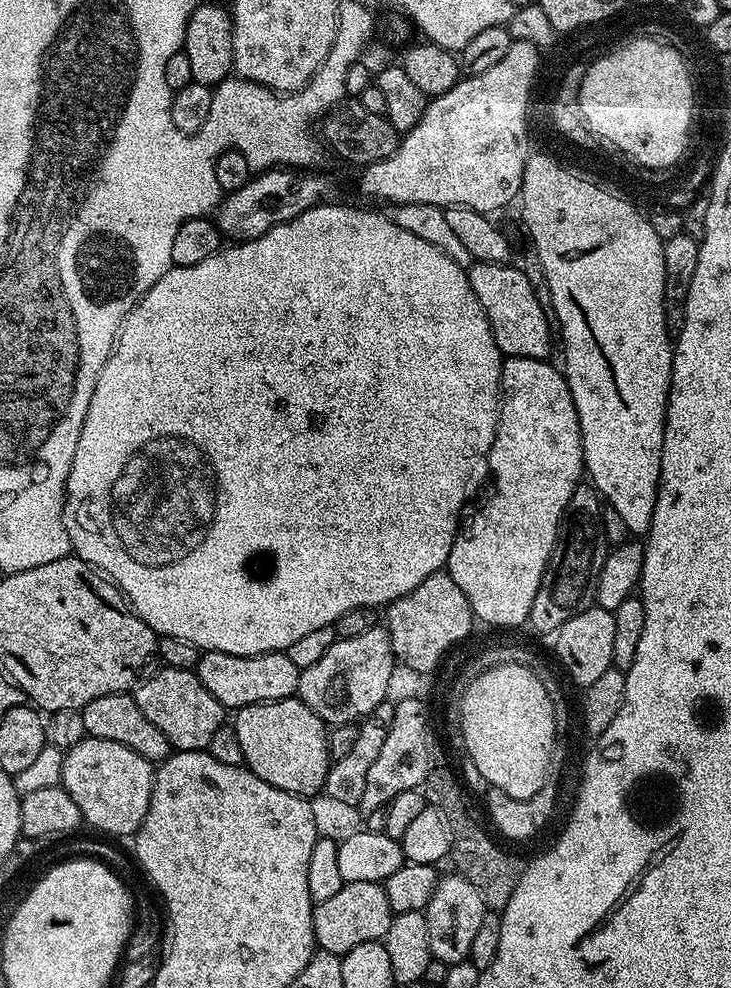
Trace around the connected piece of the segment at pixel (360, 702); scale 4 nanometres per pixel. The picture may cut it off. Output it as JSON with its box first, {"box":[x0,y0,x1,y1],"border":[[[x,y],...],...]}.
{"box":[298,626,398,725],"border":[[[377,626],[345,640],[337,638],[319,662],[301,671],[298,698],[310,706],[325,725],[356,724],[369,716],[374,706],[389,699],[388,687],[396,668],[398,661],[392,652],[387,627]]]}

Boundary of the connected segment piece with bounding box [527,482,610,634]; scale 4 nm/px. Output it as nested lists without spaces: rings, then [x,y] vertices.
[[[581,482],[576,485],[574,494],[570,494],[570,502],[564,508],[564,517],[560,520],[560,533],[556,535],[556,545],[548,565],[544,571],[542,582],[538,586],[538,594],[534,598],[534,606],[530,606],[527,623],[532,624],[536,632],[554,634],[574,614],[582,614],[582,610],[593,607],[596,603],[598,590],[598,574],[602,574],[602,562],[608,557],[610,545],[604,533],[604,510],[606,504],[599,492],[591,483]]]

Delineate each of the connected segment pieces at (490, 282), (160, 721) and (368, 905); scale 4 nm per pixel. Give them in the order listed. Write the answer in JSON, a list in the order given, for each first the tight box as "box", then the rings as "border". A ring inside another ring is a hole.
[{"box":[467,262,554,360],"border":[[[476,262],[467,269],[468,281],[490,322],[494,342],[500,347],[505,357],[521,356],[535,360],[548,360],[551,357],[554,335],[542,312],[541,303],[537,301],[533,287],[526,278],[523,267],[512,267],[511,263],[482,264]]]},{"box":[134,667,226,752],"border":[[[161,667],[161,672],[153,674],[149,680],[141,679],[135,685],[134,695],[138,710],[166,734],[173,749],[181,752],[202,752],[210,746],[214,730],[226,723],[226,709],[220,705],[218,698],[202,686],[195,671],[190,668]]]},{"box":[313,881,393,957],"border":[[[374,881],[344,883],[342,890],[338,890],[334,898],[326,898],[326,902],[313,907],[314,938],[323,951],[343,957],[344,953],[354,950],[354,946],[362,946],[362,942],[383,941],[386,930],[390,930],[393,915],[383,883]]]}]

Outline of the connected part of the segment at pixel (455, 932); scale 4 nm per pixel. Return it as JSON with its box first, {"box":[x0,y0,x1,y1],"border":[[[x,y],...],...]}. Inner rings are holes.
{"box":[423,874,486,964],"border":[[[451,874],[441,875],[436,882],[436,889],[430,898],[423,914],[426,918],[426,930],[430,930],[430,950],[434,960],[449,964],[457,964],[468,959],[470,946],[482,926],[482,918],[486,911],[484,900],[478,890],[465,876]]]}

